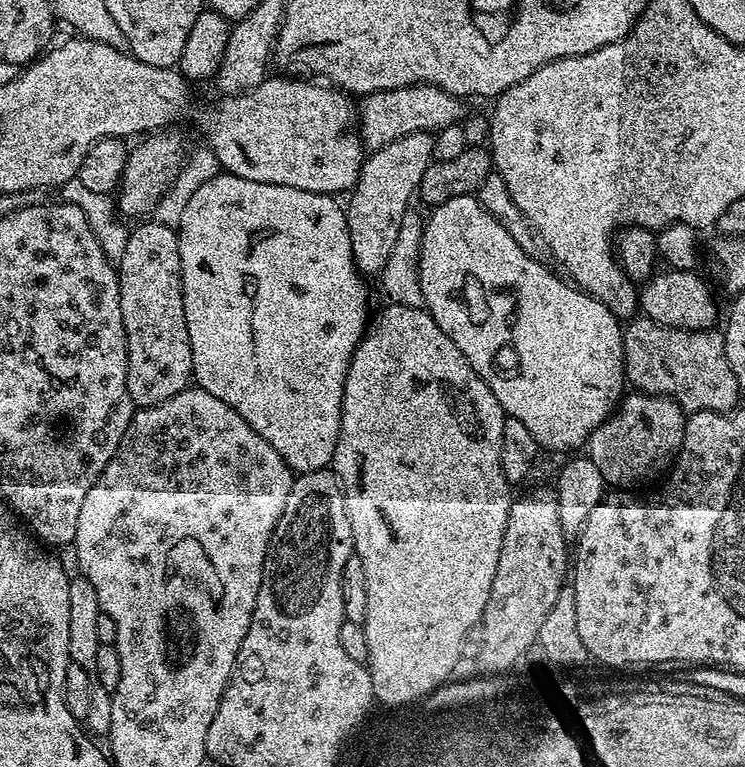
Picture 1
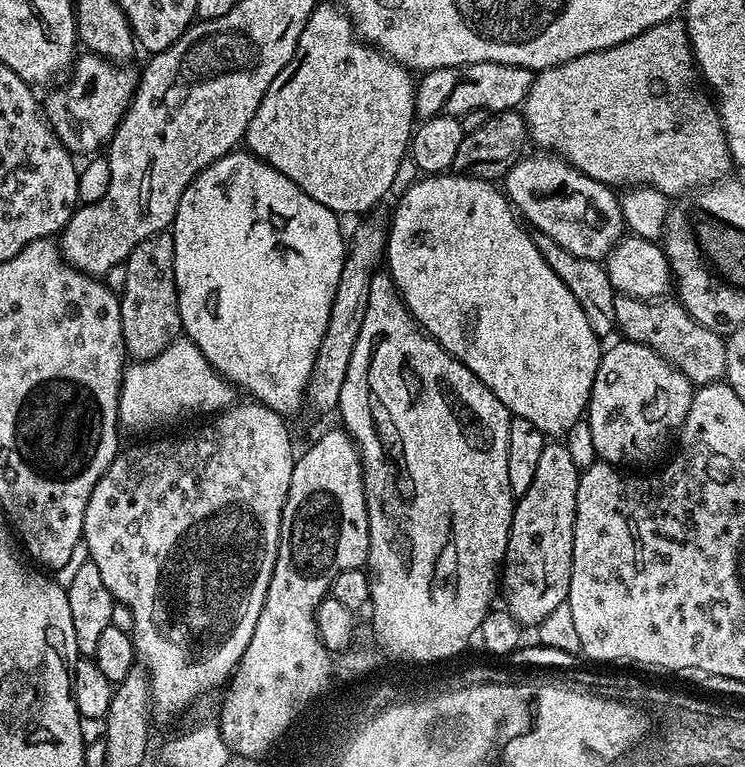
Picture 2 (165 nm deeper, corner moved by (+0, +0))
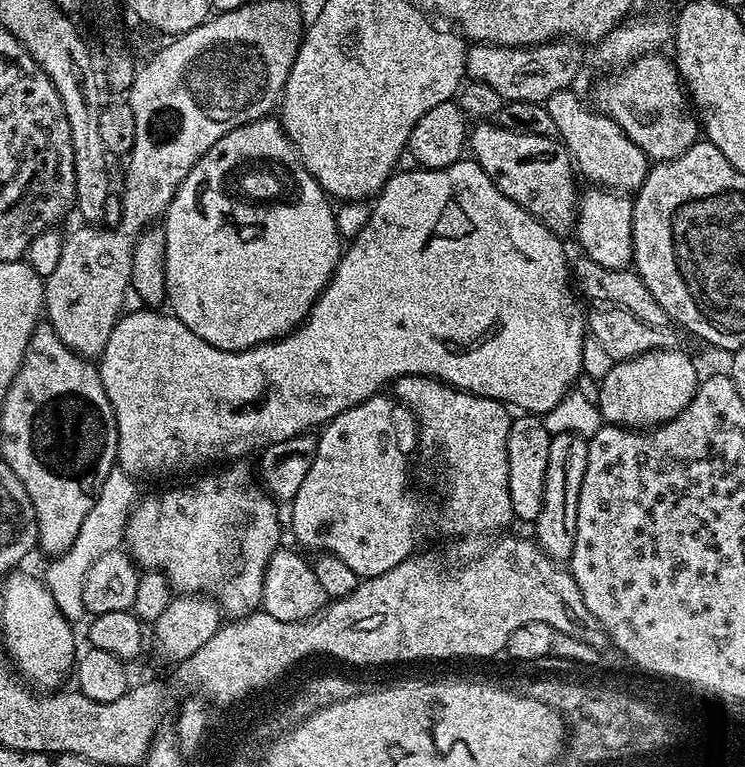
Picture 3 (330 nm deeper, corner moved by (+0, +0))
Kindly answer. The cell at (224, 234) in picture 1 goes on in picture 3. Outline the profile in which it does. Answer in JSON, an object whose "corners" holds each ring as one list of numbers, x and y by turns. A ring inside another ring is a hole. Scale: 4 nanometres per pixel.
{"corners":[[265,118,243,124,230,130,230,134,218,138,218,142,214,142,214,146,210,146,210,150,202,154,194,170,186,174,182,186,178,186,168,211,162,217,162,227,166,234,166,290,168,291,166,304,171,315,179,318,190,330,194,330,198,338,210,342,210,346,227,352,241,352,259,344,270,344,273,340,287,336,289,332,299,328,331,280,332,271,336,269,336,264,342,255,342,241,336,229,333,201,328,193,322,190,322,186,318,186,310,170,306,170,300,155,296,153,296,147,284,135,284,128,276,118]]}

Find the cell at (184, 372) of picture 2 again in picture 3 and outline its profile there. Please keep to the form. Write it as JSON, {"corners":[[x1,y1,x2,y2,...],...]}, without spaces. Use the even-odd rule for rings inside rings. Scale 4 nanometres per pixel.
{"corners":[[461,158,457,164,445,168,397,171,375,197,371,210,366,226,362,226,362,234,358,234,358,238,343,249,340,261,332,271,331,280,316,299,315,306,303,324,270,344,259,344,241,352,227,352,198,338,194,330,190,330,179,318,167,311,145,310,124,312,121,315,114,330,110,330,110,338,98,357,102,386,106,390,106,398,110,398,110,406,114,410,118,426,116,462,119,471,124,471,128,476,176,476,179,472,190,471,203,460,232,462,235,461,232,460,235,456,244,456,247,452,259,453,272,444,319,429,338,414,342,414,342,410,350,410,350,406,366,402,383,389,380,388,383,384,391,385,401,376,430,376,433,380,441,380,444,384,450,384,464,392,472,392,475,396,501,400,513,409,520,408,516,410,524,414,550,412,573,391,576,379,582,374,583,368,580,367,584,364,586,312,585,309,580,309,580,304,576,301,577,293,570,279,570,260,568,264,568,256,564,253,565,241,555,236,545,224,538,222,526,210,522,210,522,206,510,202,510,198,506,198,506,194,502,194,502,190,498,190,498,186,490,182,482,166,478,166,471,158]]}

